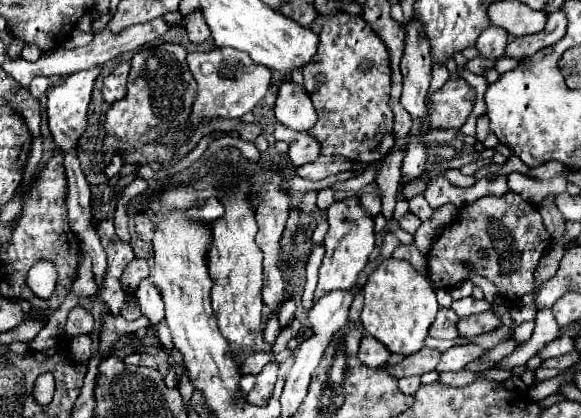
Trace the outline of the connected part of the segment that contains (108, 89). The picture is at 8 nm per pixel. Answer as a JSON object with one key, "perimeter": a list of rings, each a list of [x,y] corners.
{"perimeter":[[[121,62],[105,80],[103,80],[103,100],[113,104],[127,94],[127,76],[129,76],[129,62]]]}

